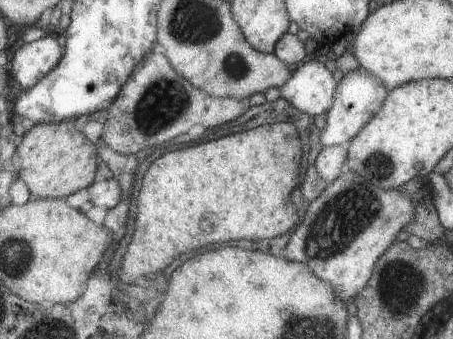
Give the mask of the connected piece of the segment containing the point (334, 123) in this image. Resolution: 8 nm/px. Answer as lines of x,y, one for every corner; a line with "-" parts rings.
359,68
356,71
349,71
340,75
333,93
331,107
325,113
325,127
319,133
320,147
345,146
349,139
353,139
357,135
357,131
375,115
375,111
381,107
387,91
373,75
366,74

